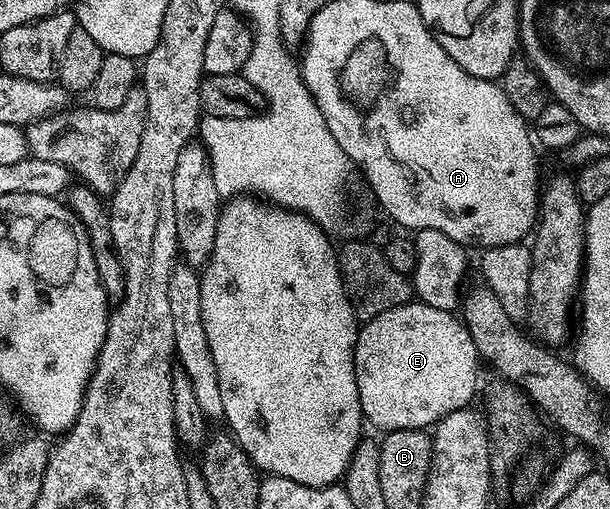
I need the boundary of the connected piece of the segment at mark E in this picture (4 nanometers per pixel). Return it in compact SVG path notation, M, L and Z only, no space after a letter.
M409 302L378 314L356 333L354 366L365 421L376 428L384 428L385 433L403 428L427 429L446 414L469 407L476 392L476 360L476 347L459 315L434 310L434 306L419 302Z

